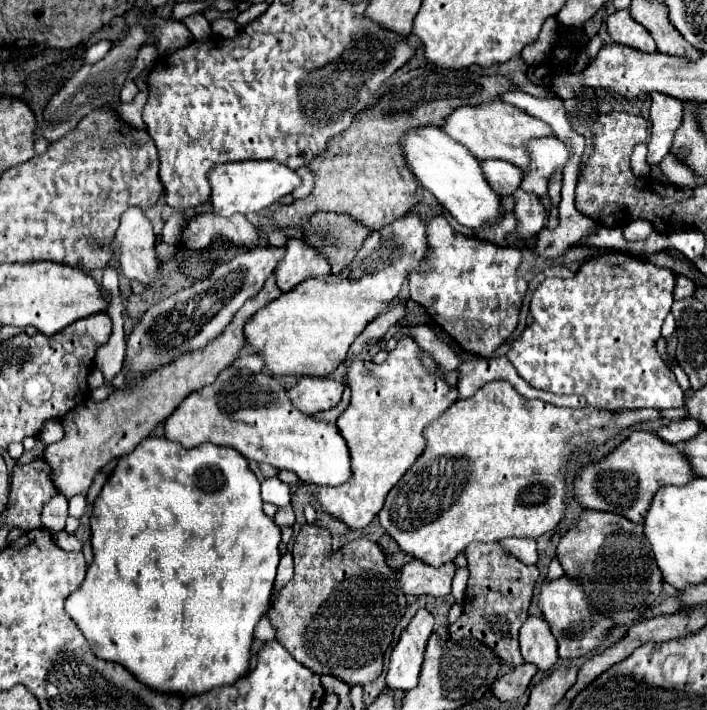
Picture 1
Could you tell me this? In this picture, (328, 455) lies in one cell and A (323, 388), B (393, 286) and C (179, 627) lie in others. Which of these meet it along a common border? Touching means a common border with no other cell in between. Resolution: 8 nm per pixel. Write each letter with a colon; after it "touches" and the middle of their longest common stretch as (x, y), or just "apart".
A: touches (298, 406)
B: touches (271, 372)
C: touches (207, 441)

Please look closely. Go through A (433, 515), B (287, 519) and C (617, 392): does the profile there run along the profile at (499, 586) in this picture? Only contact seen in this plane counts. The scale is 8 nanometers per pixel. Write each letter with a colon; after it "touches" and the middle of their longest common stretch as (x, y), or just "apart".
A: touches (480, 541)
B: apart
C: apart

